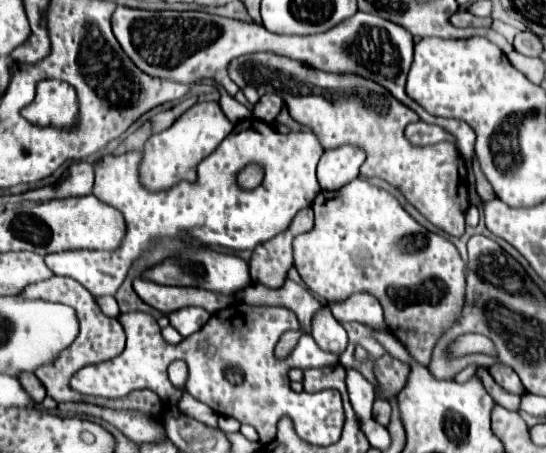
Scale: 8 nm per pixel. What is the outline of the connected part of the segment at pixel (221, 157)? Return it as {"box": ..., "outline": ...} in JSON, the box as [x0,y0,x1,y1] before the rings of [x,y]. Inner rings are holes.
{"box":[46,118,324,298],"outline":[[[246,118],[198,164],[196,184],[184,184],[184,180],[180,180],[168,190],[152,192],[140,180],[142,150],[126,152],[122,156],[104,156],[94,164],[96,184],[92,194],[120,210],[126,218],[128,230],[120,252],[60,252],[46,256],[46,266],[56,276],[74,278],[94,298],[100,298],[114,296],[134,260],[148,252],[148,248],[154,246],[154,240],[164,236],[196,240],[204,246],[254,250],[258,244],[264,244],[288,228],[296,212],[308,208],[318,196],[320,184],[316,180],[316,164],[322,154],[324,148],[314,132],[290,132],[284,136],[266,122]],[[250,164],[264,168],[264,178],[260,186],[244,190],[238,186],[238,174]]]}

